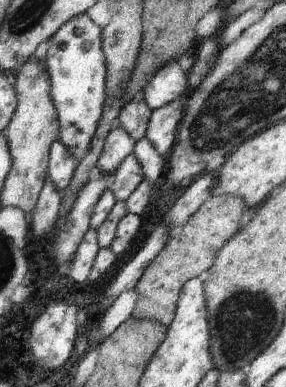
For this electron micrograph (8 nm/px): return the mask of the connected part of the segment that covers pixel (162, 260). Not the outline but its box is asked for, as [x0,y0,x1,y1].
[132,195,248,328]

